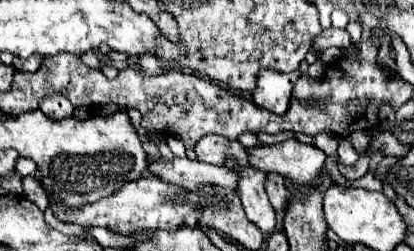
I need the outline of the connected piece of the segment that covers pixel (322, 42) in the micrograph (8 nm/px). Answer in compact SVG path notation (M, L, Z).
M329 27L329 29L325 29L321 33L321 37L317 37L317 41L313 45L313 51L319 53L319 51L323 51L327 47L339 47L339 49L343 49L343 47L349 47L349 45L351 45L351 37L349 37L347 31L337 29L337 27Z

